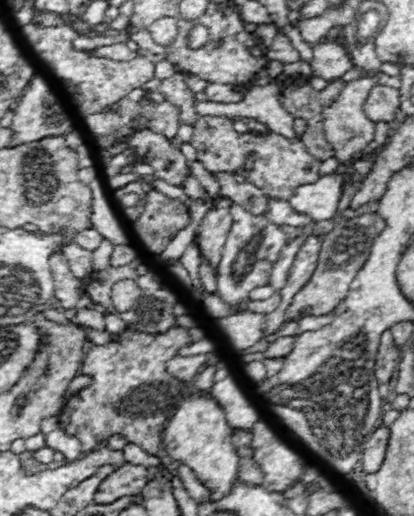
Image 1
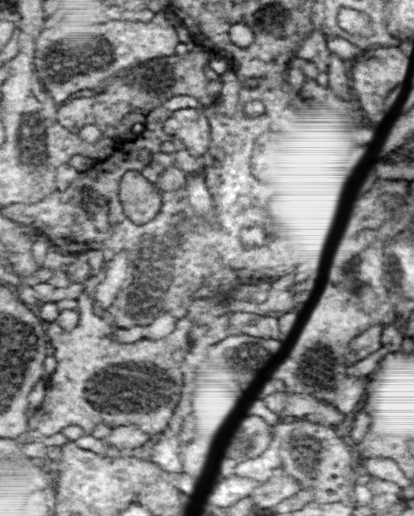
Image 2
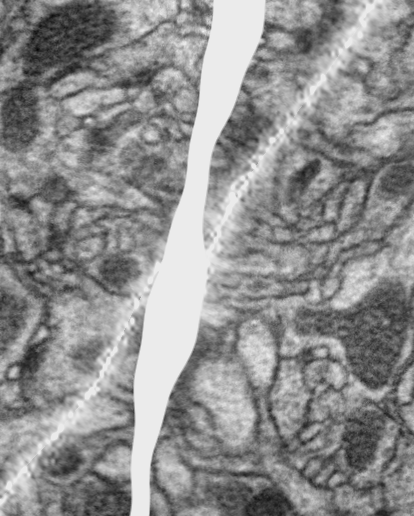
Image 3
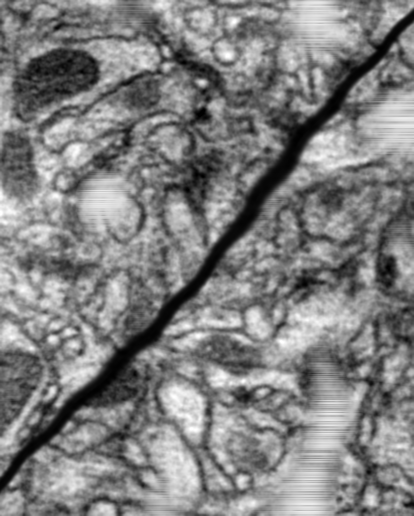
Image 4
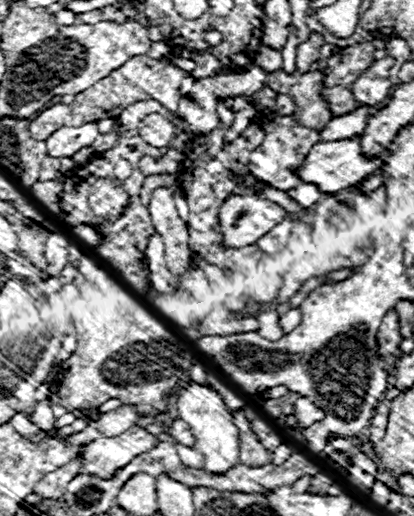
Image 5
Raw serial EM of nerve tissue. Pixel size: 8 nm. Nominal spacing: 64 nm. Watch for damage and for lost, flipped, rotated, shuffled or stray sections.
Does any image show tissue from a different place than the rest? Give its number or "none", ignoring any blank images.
none

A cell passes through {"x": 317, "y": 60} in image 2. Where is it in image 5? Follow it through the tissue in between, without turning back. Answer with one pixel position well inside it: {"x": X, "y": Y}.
{"x": 276, "y": 33}

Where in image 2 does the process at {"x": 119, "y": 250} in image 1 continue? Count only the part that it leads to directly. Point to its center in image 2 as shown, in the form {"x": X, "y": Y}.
{"x": 78, "y": 270}

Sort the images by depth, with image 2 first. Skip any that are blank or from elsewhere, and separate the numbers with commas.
2, 4, 5, 3, 1

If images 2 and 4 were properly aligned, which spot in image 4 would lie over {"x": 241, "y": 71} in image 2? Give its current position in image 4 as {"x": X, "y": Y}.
{"x": 226, "y": 87}

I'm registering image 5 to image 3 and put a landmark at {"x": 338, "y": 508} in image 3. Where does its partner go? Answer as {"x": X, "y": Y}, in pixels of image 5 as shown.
{"x": 343, "y": 515}

